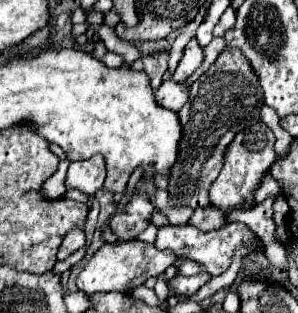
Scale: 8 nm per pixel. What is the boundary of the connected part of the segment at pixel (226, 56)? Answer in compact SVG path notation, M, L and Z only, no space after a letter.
M222 50L216 62L190 86L190 100L178 112L182 122L182 140L180 140L180 156L170 172L168 192L174 204L184 206L208 206L210 186L222 170L222 162L226 150L234 136L260 120L260 108L264 104L262 86L254 70L250 70L250 62L242 50Z

